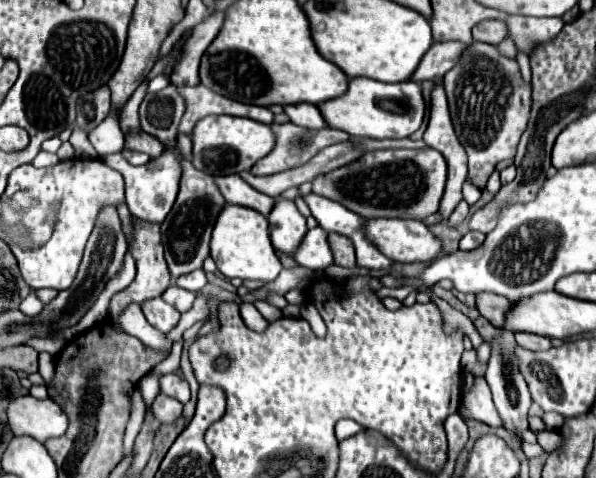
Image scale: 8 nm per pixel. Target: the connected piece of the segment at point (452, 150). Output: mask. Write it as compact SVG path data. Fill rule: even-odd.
M442 80L436 82L436 88L432 92L432 104L430 104L430 120L428 120L428 128L424 132L424 142L442 152L442 156L446 158L448 162L448 184L446 184L446 192L442 196L442 202L440 202L440 212L444 216L444 220L452 214L452 210L456 208L456 204L462 200L462 184L466 182L466 174L468 174L468 166L466 166L466 152L464 148L460 146L456 134L454 134L454 128L452 128L452 120L450 120L450 114L448 114L448 102L446 102L446 94L444 94L444 88L442 88Z

